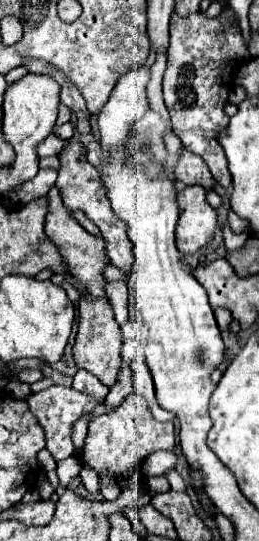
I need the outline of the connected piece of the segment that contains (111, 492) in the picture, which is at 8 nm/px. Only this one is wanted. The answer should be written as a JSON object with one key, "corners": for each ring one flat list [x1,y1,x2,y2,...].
{"corners":[[105,477,105,479,101,481,101,495,103,495,107,501,115,501,115,499,121,495,121,487,119,487,113,479]]}

